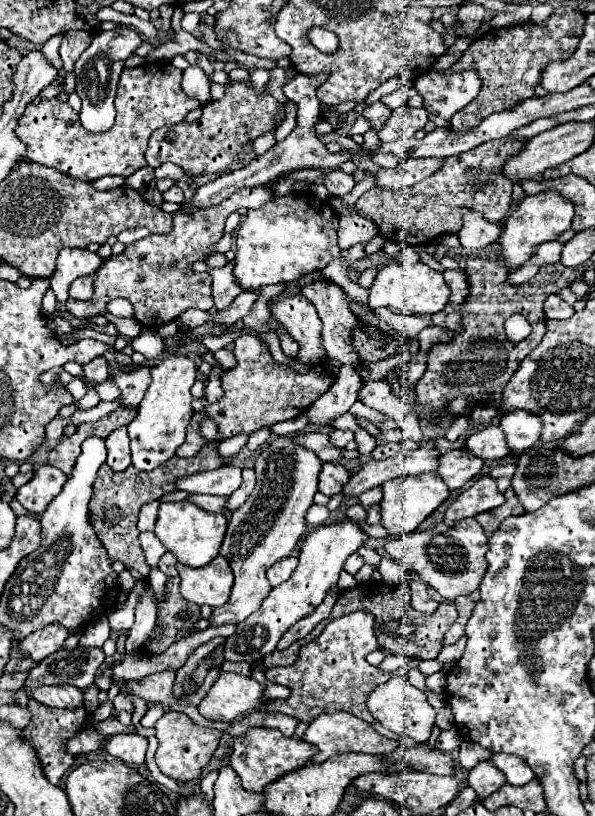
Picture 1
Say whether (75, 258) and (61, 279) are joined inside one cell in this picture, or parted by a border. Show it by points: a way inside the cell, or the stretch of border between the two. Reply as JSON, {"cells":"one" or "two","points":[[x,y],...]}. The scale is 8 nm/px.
{"cells":"one","points":[[69,262]]}

